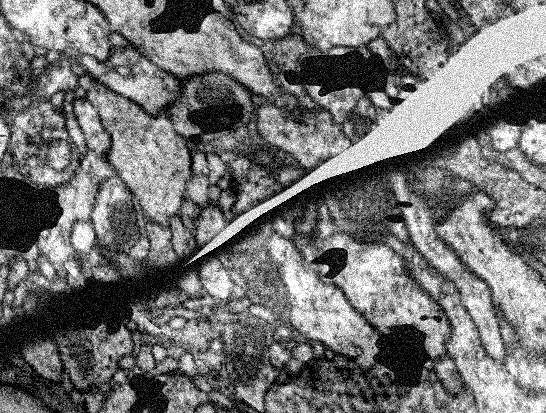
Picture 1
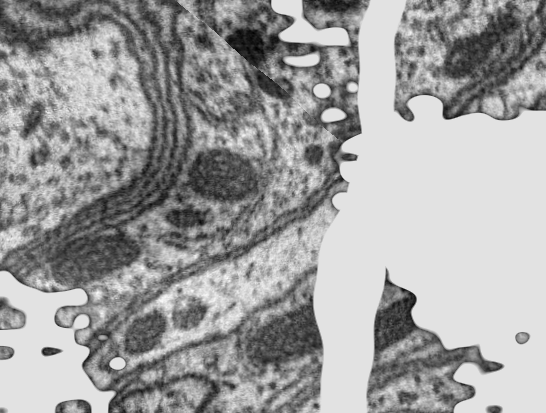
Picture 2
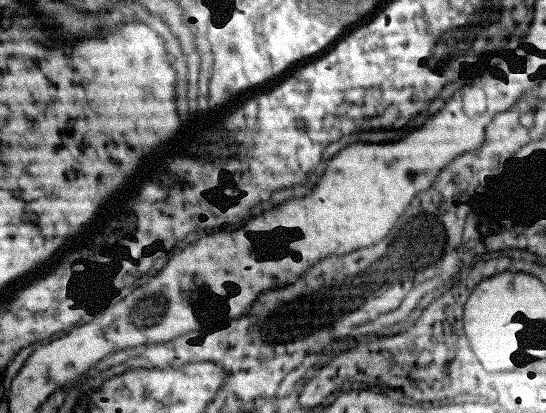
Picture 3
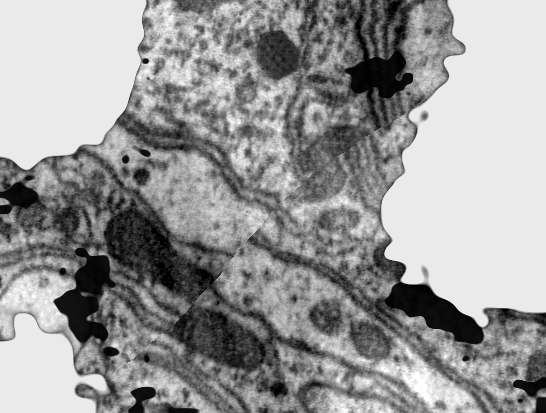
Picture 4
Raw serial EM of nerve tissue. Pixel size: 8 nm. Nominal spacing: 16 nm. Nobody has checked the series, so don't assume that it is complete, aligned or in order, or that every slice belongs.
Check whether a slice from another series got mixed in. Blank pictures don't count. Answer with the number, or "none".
1

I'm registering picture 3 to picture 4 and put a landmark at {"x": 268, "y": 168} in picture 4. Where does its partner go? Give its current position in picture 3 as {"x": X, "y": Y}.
{"x": 279, "y": 161}

